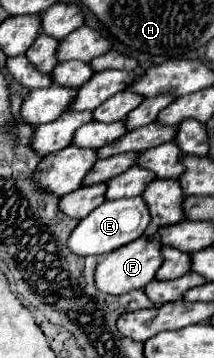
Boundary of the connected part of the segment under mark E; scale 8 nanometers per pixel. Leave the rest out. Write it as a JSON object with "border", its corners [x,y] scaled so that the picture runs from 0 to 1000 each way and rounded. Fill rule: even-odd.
{"border":[[[626,547],[626,553],[589,553],[589,559],[505,559],[477,575],[458,575],[449,587],[430,587],[402,609],[374,615],[374,626],[355,631],[355,642],[336,648],[336,659],[318,670],[318,687],[364,715],[505,709],[505,704],[654,665],[692,626],[701,626],[701,587],[692,587],[692,570],[673,564],[673,553]]]}

